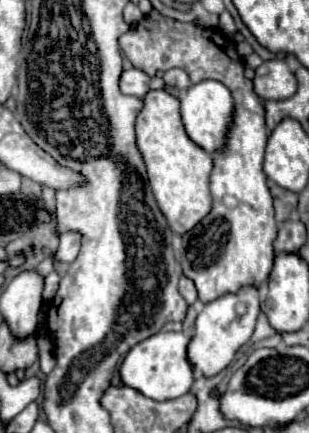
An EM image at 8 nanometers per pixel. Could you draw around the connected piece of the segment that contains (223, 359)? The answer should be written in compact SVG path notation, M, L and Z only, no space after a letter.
M242 286L234 294L224 294L208 302L204 310L198 314L196 330L188 346L188 358L194 370L204 376L214 376L222 372L232 362L236 350L250 340L258 314L260 314L260 296L256 286Z

